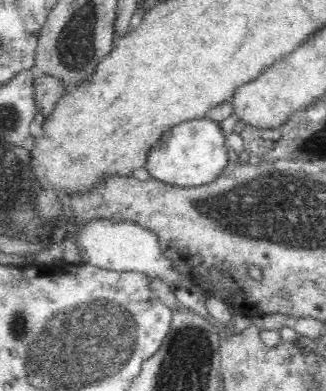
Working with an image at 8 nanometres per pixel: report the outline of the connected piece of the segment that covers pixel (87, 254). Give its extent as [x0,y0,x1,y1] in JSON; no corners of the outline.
[71,219,211,318]

